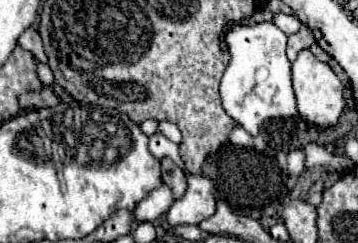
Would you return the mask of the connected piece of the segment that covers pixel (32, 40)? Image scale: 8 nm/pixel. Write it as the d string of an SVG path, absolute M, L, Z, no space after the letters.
M26 28L26 32L22 32L22 36L18 38L18 44L26 50L30 50L40 62L46 64L46 52L44 52L44 46L42 46L42 38L40 34L36 32L36 28Z

